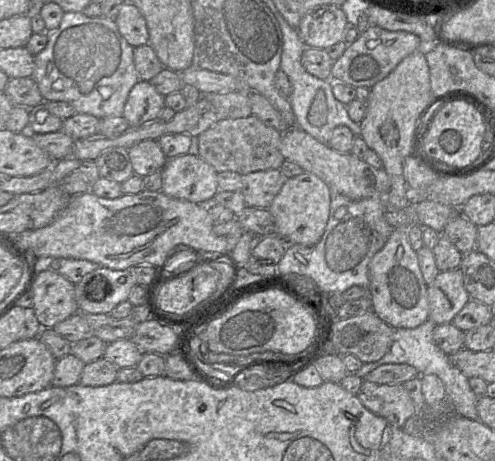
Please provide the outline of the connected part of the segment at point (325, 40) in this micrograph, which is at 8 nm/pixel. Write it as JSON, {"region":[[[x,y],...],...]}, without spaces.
{"region":[[[324,4],[309,10],[297,30],[307,47],[326,49],[344,41],[346,24],[347,17],[340,6]]]}

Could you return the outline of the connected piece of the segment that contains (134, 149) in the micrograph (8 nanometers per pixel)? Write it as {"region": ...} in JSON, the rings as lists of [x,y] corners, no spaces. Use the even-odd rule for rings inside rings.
{"region":[[[147,139],[128,148],[133,172],[142,178],[158,170],[162,170],[167,157],[160,148],[157,140]]]}

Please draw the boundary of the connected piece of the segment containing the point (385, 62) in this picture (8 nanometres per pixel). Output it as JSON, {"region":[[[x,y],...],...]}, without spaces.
{"region":[[[370,25],[352,44],[348,44],[343,55],[331,69],[331,80],[341,80],[353,87],[371,88],[383,80],[408,55],[416,51],[420,39],[415,34],[405,31],[388,31]]]}

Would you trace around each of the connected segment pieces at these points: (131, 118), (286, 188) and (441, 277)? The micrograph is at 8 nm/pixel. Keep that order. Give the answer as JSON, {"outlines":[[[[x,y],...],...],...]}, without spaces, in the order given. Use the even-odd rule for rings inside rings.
{"outlines":[[[[139,80],[129,92],[122,116],[129,126],[140,126],[157,120],[165,106],[165,96],[149,81]]],[[[303,172],[286,179],[268,210],[273,216],[277,235],[288,244],[310,247],[316,245],[325,232],[330,205],[331,190],[328,185],[315,174]]],[[[460,268],[439,272],[434,281],[428,285],[427,297],[429,319],[437,325],[451,323],[471,299]]]]}

